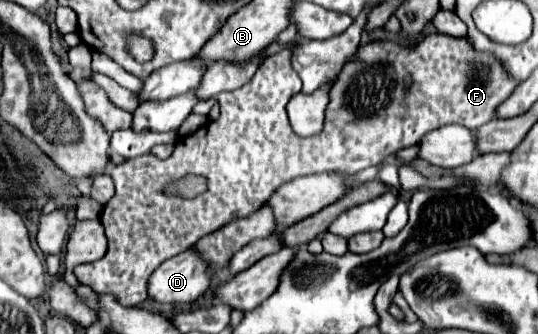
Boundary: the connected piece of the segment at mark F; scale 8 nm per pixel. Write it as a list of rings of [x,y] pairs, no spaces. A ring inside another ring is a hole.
[[[434,33],[426,35],[412,49],[400,47],[392,41],[372,41],[360,47],[356,57],[346,63],[336,87],[330,91],[324,131],[320,135],[302,139],[294,135],[286,115],[286,97],[294,95],[294,75],[286,73],[286,49],[282,49],[260,63],[250,83],[232,93],[220,93],[220,117],[208,121],[188,137],[180,137],[174,143],[174,151],[168,159],[160,161],[158,157],[146,153],[110,169],[116,195],[102,209],[100,217],[108,237],[108,251],[94,263],[76,265],[74,275],[78,283],[88,285],[94,293],[114,295],[122,307],[140,305],[144,299],[148,299],[146,281],[162,261],[186,251],[200,237],[222,227],[222,223],[258,211],[280,185],[314,173],[354,175],[366,167],[380,165],[396,151],[416,145],[428,131],[448,123],[458,123],[474,131],[494,117],[496,107],[510,97],[510,93],[516,89],[516,83],[518,81],[506,73],[498,57],[486,51],[476,51],[464,37]],[[188,173],[204,175],[208,179],[208,193],[192,201],[166,197],[162,193],[164,183],[176,181]]]

